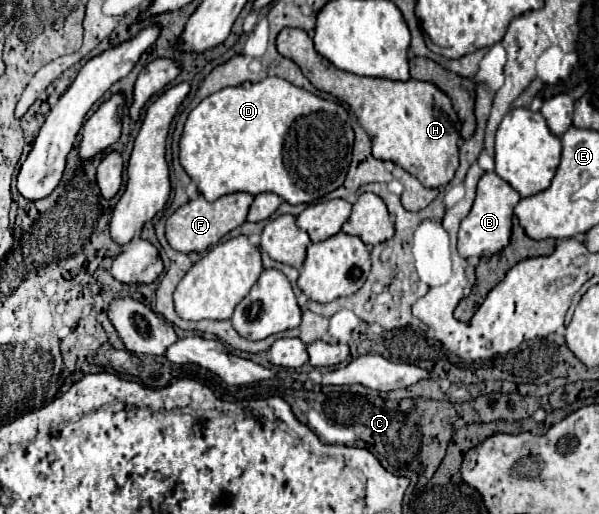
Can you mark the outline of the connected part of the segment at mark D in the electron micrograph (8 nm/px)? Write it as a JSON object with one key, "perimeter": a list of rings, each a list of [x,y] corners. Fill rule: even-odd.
{"perimeter":[[[267,77],[261,83],[225,87],[203,99],[187,117],[179,143],[179,161],[207,201],[245,191],[251,195],[275,193],[291,205],[301,205],[313,203],[343,185],[351,149],[353,129],[347,111],[339,103],[321,99],[281,77]]]}

